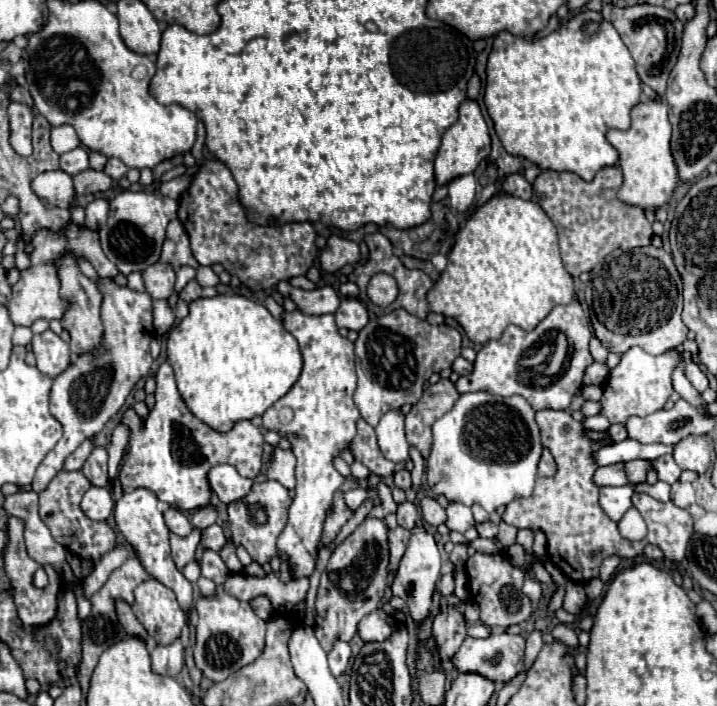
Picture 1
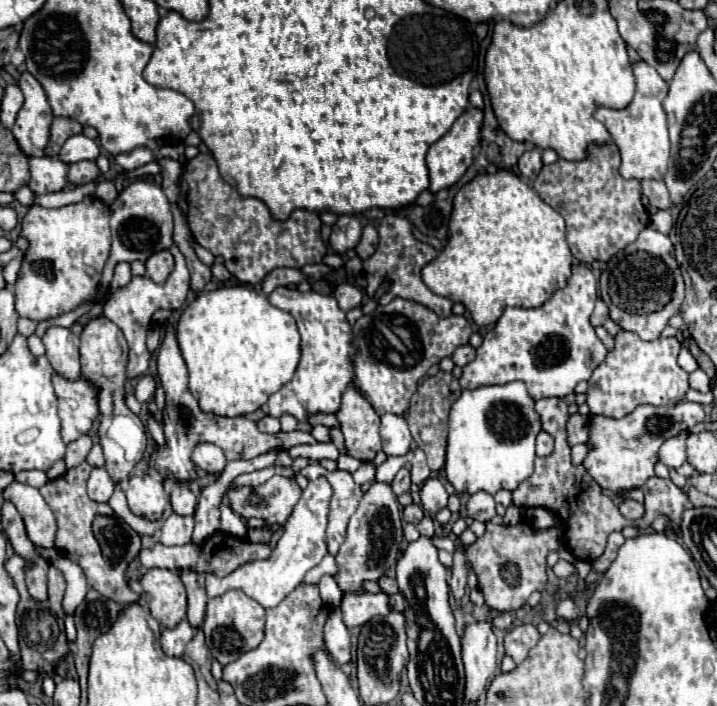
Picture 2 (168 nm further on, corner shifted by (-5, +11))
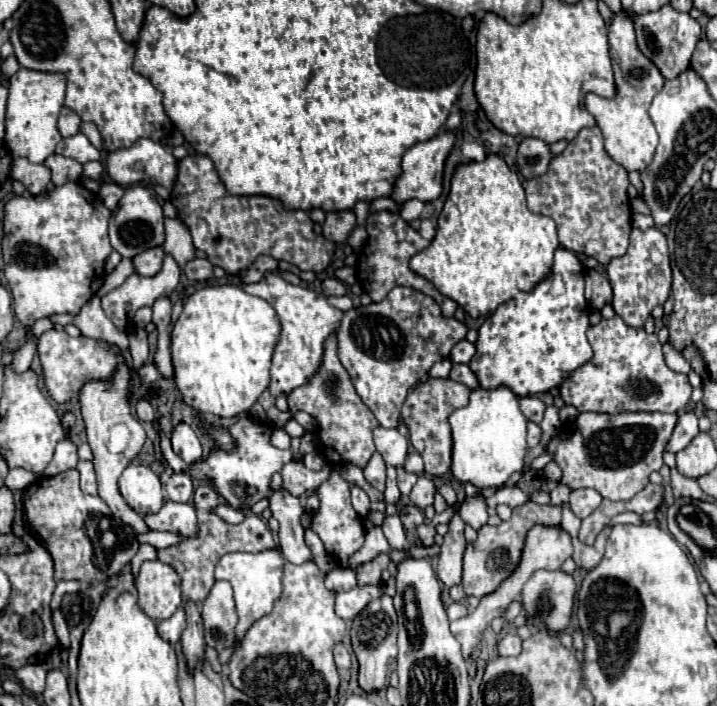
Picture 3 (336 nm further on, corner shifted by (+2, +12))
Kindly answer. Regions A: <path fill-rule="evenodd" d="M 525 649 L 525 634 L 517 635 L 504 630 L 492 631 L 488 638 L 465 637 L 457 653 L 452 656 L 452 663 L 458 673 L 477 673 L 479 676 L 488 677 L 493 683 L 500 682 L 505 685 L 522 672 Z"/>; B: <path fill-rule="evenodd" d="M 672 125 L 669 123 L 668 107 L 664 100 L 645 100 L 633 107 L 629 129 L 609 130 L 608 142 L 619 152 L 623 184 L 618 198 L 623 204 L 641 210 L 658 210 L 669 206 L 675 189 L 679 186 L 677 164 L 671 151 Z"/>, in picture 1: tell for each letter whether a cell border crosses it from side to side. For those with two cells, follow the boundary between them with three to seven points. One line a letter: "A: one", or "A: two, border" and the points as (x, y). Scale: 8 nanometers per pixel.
A: one
B: one

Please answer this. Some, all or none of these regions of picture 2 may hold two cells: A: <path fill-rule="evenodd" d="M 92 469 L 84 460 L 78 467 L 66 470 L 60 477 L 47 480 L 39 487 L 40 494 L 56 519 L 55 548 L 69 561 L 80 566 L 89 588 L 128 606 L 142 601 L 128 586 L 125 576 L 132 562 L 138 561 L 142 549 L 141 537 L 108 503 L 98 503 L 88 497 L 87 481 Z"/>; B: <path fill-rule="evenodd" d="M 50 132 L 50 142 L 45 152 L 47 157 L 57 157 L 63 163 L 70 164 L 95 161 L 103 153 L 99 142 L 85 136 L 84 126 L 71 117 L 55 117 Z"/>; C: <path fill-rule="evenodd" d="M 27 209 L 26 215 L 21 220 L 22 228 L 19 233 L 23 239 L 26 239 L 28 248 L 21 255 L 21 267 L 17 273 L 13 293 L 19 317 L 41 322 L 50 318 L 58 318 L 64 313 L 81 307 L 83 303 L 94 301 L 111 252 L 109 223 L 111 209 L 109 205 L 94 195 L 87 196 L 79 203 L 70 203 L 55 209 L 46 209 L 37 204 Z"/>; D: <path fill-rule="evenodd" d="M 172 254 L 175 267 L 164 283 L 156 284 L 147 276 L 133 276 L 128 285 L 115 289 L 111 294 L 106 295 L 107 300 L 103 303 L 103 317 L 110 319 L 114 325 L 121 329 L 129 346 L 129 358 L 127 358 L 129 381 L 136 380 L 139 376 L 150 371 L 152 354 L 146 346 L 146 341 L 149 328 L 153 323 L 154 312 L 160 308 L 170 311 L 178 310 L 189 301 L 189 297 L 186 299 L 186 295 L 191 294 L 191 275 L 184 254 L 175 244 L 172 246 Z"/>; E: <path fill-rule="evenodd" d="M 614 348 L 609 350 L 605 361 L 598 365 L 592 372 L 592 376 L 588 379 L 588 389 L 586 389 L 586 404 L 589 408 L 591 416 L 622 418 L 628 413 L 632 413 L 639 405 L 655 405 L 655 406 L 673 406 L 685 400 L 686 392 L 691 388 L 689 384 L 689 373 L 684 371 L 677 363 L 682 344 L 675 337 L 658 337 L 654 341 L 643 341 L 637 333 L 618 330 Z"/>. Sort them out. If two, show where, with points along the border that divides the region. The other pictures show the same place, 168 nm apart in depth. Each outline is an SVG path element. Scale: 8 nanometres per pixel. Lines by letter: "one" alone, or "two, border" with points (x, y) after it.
A: one
B: two, border (83, 133), (71, 135), (59, 148), (57, 156)
C: one
D: one
E: one

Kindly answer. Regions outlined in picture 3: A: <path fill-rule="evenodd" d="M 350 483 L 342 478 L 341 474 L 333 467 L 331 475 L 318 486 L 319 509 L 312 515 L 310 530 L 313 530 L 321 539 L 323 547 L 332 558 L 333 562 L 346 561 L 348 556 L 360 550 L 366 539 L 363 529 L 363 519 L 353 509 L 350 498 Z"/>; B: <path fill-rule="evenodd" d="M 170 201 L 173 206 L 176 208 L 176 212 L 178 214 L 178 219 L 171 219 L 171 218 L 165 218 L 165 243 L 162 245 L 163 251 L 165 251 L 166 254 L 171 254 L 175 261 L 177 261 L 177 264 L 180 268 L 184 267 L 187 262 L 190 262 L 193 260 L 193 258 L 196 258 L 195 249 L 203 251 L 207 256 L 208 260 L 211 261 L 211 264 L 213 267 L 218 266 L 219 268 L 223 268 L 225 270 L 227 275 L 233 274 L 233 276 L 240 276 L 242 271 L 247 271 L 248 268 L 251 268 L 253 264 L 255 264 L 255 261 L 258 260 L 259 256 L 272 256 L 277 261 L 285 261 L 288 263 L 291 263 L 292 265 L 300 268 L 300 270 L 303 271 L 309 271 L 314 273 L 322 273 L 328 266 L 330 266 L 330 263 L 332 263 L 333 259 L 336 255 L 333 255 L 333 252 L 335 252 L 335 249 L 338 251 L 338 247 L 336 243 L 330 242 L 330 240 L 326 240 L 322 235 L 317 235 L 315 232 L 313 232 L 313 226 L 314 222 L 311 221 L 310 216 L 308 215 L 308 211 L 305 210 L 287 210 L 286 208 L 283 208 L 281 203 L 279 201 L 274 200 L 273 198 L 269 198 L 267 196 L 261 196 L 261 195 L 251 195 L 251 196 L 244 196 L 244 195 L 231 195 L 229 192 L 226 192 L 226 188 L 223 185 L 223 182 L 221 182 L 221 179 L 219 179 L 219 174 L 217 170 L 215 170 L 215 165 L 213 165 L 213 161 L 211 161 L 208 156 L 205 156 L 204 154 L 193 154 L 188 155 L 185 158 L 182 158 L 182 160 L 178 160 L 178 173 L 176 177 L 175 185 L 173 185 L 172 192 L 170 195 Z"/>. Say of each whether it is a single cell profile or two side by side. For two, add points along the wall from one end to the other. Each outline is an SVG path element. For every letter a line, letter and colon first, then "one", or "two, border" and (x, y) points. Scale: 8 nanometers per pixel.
A: one
B: two, border (177, 219), (187, 229), (195, 248)

